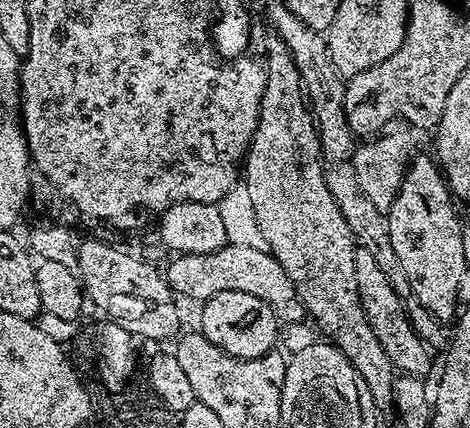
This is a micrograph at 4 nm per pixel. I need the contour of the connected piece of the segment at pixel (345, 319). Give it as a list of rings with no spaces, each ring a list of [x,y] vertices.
[[[276,34],[270,35],[270,40],[265,44],[263,63],[265,89],[259,122],[243,161],[243,183],[247,186],[247,195],[251,197],[255,209],[255,222],[259,222],[259,230],[269,247],[268,252],[277,259],[279,266],[283,266],[283,270],[287,270],[287,278],[291,278],[308,319],[313,319],[329,335],[326,337],[331,343],[348,358],[351,366],[359,370],[363,382],[367,382],[367,390],[371,390],[373,400],[392,401],[395,369],[383,346],[379,346],[379,338],[375,338],[375,330],[371,330],[367,314],[363,314],[363,302],[359,302],[359,290],[355,286],[357,248],[351,226],[347,226],[347,218],[343,218],[339,206],[335,206],[335,198],[331,198],[331,190],[327,190],[327,182],[323,182],[321,143],[317,137],[313,113],[309,111],[305,98],[305,87],[301,85],[299,66],[295,66],[291,50],[287,50]]]

